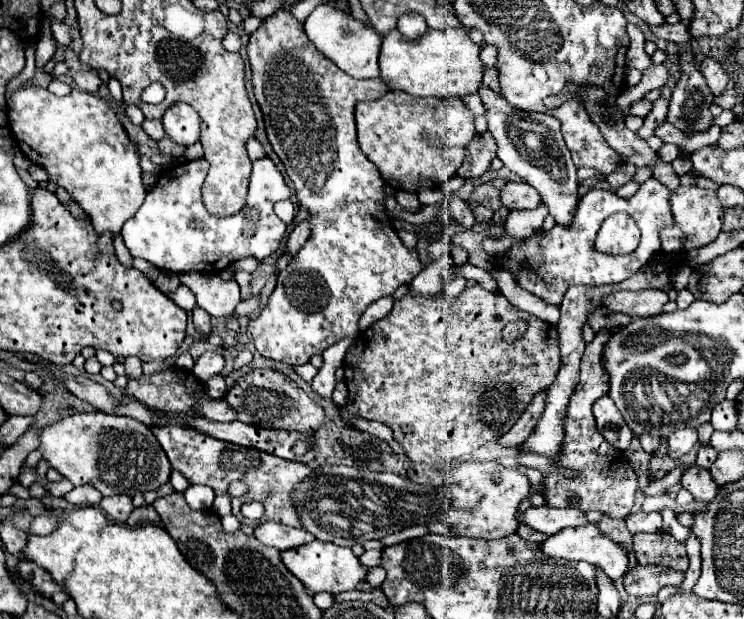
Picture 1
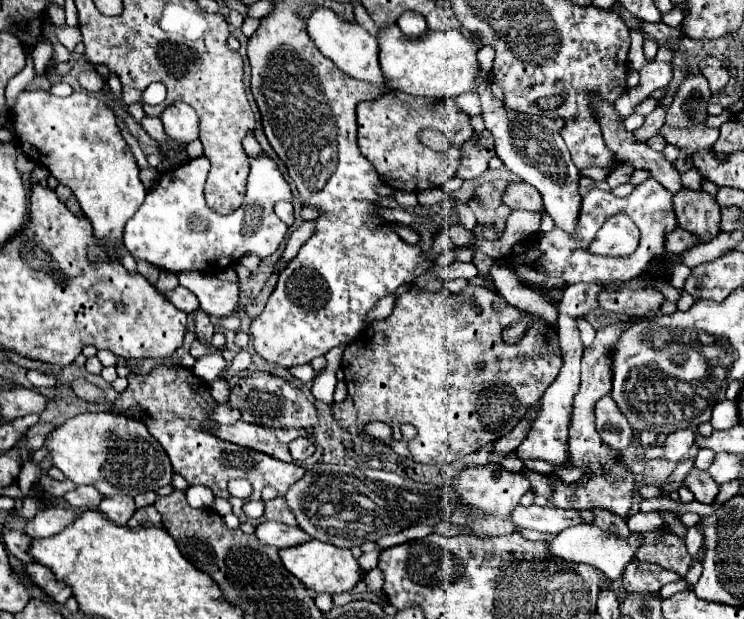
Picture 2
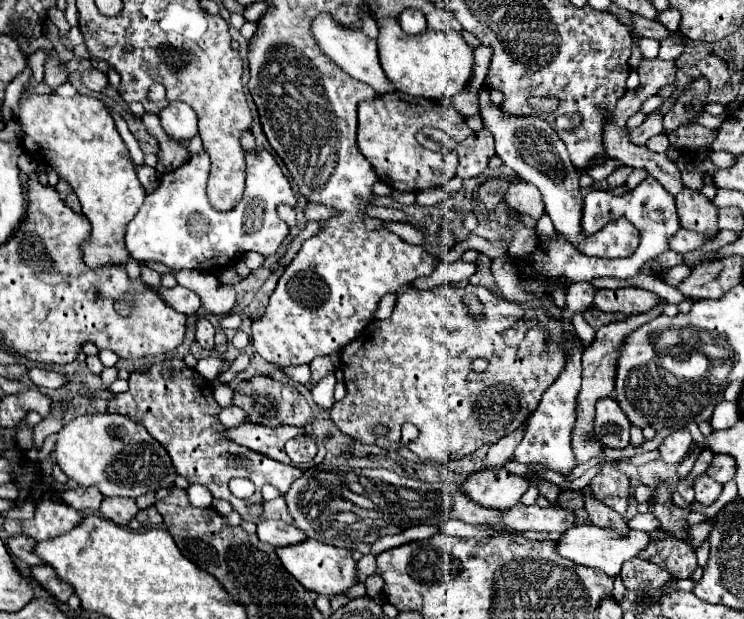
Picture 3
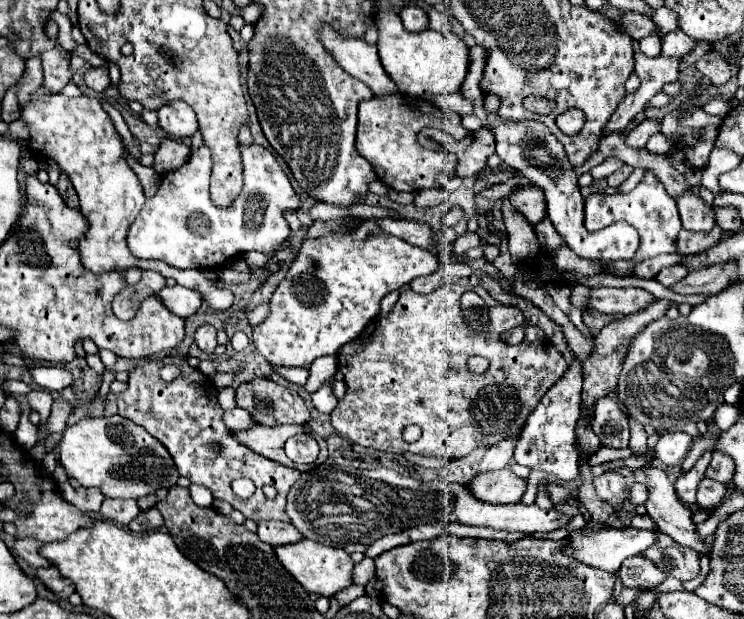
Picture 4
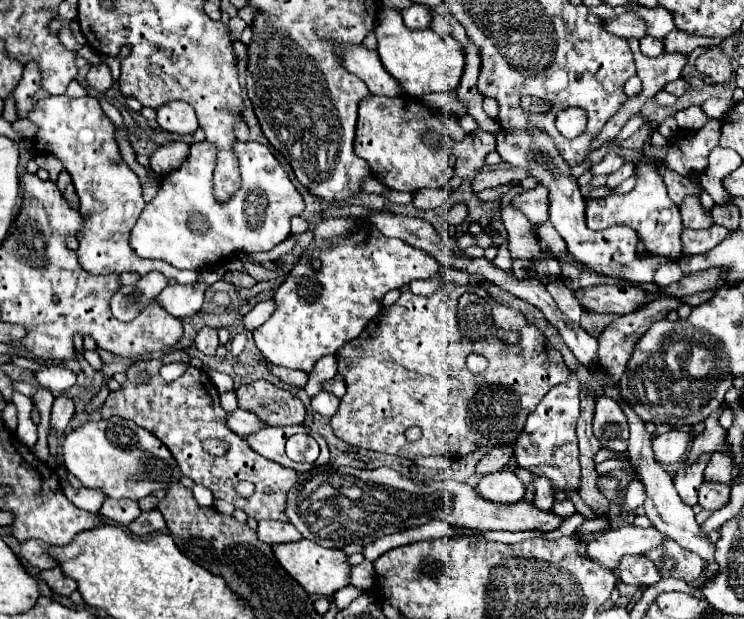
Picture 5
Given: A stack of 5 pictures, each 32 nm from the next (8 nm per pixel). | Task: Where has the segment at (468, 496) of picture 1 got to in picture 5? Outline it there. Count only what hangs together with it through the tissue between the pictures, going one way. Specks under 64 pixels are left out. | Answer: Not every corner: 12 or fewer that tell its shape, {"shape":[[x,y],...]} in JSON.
{"shape":[[512,470],[482,476],[476,490],[500,504],[520,502],[524,484]]}

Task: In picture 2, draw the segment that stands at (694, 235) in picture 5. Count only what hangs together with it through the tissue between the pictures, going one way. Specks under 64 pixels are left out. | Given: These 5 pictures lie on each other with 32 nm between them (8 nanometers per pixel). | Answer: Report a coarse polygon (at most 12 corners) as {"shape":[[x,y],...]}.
{"shape":[[682,228],[666,234],[666,250],[682,254],[692,244],[690,232]]}

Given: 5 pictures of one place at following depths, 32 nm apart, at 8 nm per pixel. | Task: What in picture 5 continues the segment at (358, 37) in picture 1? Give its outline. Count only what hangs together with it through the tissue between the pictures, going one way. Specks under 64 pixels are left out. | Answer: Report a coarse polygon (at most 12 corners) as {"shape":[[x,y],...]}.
{"shape":[[346,50],[342,64],[372,94],[388,98],[402,86],[384,70],[376,52]]}

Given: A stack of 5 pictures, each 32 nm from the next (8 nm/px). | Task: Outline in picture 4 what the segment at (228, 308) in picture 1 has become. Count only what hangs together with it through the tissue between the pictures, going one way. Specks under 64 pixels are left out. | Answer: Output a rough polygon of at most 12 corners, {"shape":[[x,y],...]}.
{"shape":[[46,94],[22,118],[36,158],[74,184],[90,272],[156,270],[214,310],[234,294],[126,244],[144,206],[122,140],[90,96]]}

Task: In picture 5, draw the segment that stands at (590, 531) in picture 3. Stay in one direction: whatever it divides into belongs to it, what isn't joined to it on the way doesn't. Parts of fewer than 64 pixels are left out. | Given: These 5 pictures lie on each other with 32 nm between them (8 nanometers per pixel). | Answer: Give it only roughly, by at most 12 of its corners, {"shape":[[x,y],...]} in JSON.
{"shape":[[632,524],[588,542],[588,556],[614,570],[626,554],[646,554],[666,536]]}

